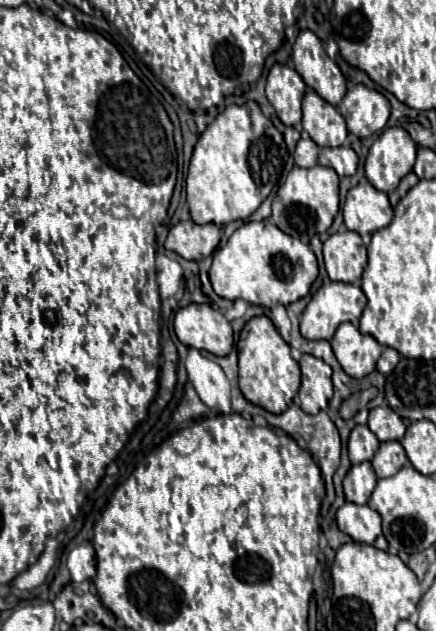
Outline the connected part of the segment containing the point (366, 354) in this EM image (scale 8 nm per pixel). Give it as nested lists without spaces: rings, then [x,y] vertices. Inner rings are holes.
[[[350,322],[338,326],[332,338],[332,348],[342,370],[358,380],[376,370],[378,356],[382,354],[382,346],[372,336],[360,334]]]

